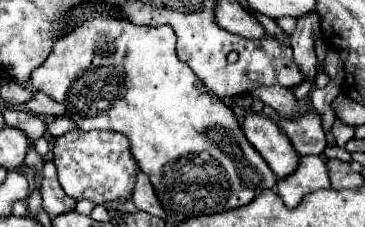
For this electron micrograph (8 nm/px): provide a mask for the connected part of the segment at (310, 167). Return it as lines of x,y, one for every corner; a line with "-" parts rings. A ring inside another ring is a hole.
301,156
295,172
277,180
277,194
281,196
281,200
285,202
287,208
295,208
303,200
303,196
307,196
319,188
329,188
329,176
327,176
325,162
321,156

